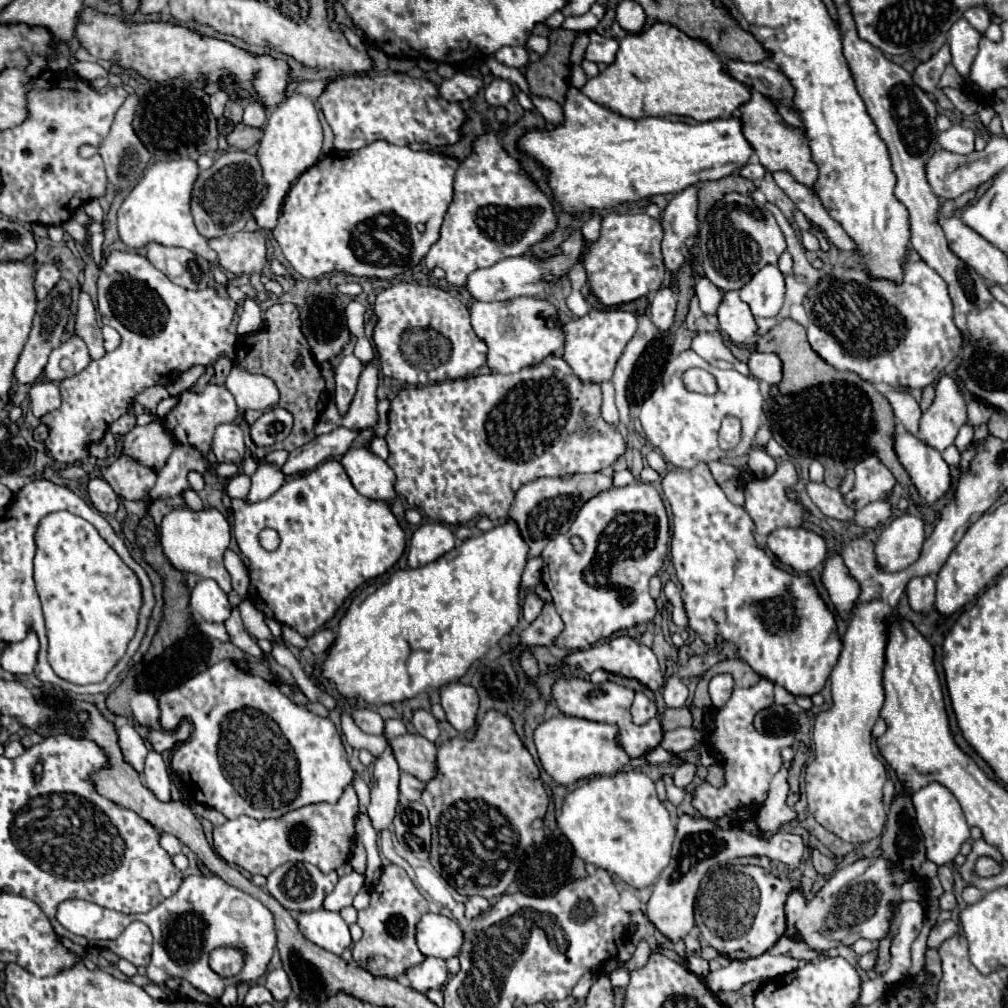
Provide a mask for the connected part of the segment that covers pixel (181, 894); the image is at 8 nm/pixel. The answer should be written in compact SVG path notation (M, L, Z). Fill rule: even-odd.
M216 874L184 878L176 894L160 902L150 912L138 914L136 920L144 922L154 936L148 978L154 984L164 984L170 976L184 978L196 990L216 1000L228 984L258 980L266 972L276 948L272 912L250 894L226 884ZM216 948L236 948L244 954L244 966L236 976L224 978L210 968L210 952Z

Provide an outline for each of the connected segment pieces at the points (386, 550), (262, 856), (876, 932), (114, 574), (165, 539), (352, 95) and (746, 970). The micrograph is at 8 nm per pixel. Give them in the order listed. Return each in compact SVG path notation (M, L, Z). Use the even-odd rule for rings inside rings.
M326 460L306 474L288 478L288 482L266 500L254 504L248 500L232 500L232 512L234 538L250 572L250 600L256 602L266 616L294 628L304 638L318 632L360 584L390 570L406 548L404 532L392 514L390 504L362 496L352 486L338 460ZM262 528L274 528L280 534L278 550L266 552L264 548L258 548L258 534Z
M348 786L336 804L310 804L270 820L254 820L250 816L226 820L222 826L214 828L214 850L226 862L236 864L250 874L268 876L286 862L308 862L322 872L330 872L342 866L350 856L350 846L356 836L356 816L358 796L354 788Z
M882 856L860 858L854 864L836 870L812 900L794 890L784 906L786 926L796 928L796 938L816 952L830 952L832 948L848 942L852 934L860 934L868 940L880 940L890 932L888 920L892 918L892 910L888 904L892 900L918 900L922 884L922 880L916 880L906 872L896 872L896 868L890 870Z
M54 512L40 522L36 532L36 558L34 580L42 600L42 610L48 630L48 662L54 672L74 684L92 684L106 678L106 674L126 654L128 642L136 634L138 612L142 606L142 586L134 570L108 546L98 530L84 518L72 512Z
M176 508L170 514L164 516L162 526L160 526L160 544L168 560L172 562L174 568L182 572L192 572L198 574L200 578L212 578L220 584L220 588L230 594L232 584L230 576L224 568L222 556L224 550L230 544L230 524L222 512L216 508L204 508L204 510L192 510L192 508Z
M348 74L348 76L344 76L344 80L336 80L336 82L332 82L332 84L328 86L328 90L326 90L326 92L322 94L322 98L320 98L320 104L322 104L324 116L326 116L332 132L334 132L334 136L336 136L334 148L336 148L336 150L342 150L342 152L344 152L344 150L346 150L346 152L348 152L348 150L360 150L360 148L372 144L374 140L386 140L386 142L396 144L396 146L408 146L410 142L420 142L420 144L428 142L430 146L446 146L446 144L454 144L454 142L458 140L458 136L460 136L458 130L460 130L460 126L462 126L462 122L464 122L464 112L462 112L462 108L460 108L458 104L446 102L446 100L438 94L438 88L436 88L432 82L428 82L428 80L424 80L424 78L410 78L408 74L368 74L368 76Z
M764 952L762 956L750 960L732 960L730 966L710 972L706 976L706 984L714 994L720 990L740 990L748 982L784 976L788 972L794 972L796 968L798 962L794 958L770 956L768 952Z

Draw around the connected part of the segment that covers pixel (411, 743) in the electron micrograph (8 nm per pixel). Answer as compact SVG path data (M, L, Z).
M404 734L388 742L392 744L402 772L408 772L422 782L430 782L438 776L436 746L432 742L424 740L420 734Z

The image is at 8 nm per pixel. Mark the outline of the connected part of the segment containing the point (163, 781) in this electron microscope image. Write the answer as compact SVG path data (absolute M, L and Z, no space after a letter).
M150 750L144 764L144 784L152 788L158 800L164 800L164 802L170 800L172 785L170 778L168 765L164 762L162 754L156 750Z

